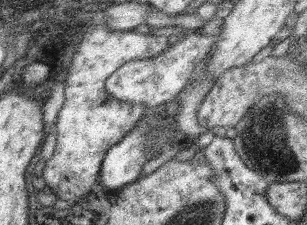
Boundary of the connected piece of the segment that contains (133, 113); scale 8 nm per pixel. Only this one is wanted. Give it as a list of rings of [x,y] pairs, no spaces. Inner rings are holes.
[[[100,18],[83,29],[64,77],[64,104],[55,124],[56,147],[52,156],[46,160],[41,175],[45,186],[52,190],[57,199],[71,205],[91,193],[93,184],[98,181],[104,154],[120,143],[146,112],[142,105],[110,99],[104,89],[108,76],[126,61],[154,56],[176,41],[177,36],[172,35],[164,38],[130,30],[114,32],[108,30]]]

